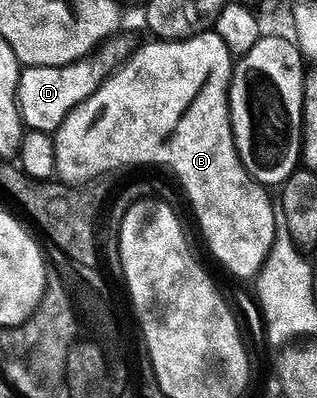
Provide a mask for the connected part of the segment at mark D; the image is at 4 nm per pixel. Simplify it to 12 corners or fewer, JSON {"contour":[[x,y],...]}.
{"contour":[[125,34],[63,66],[24,68],[25,129],[55,133],[133,51]]}

